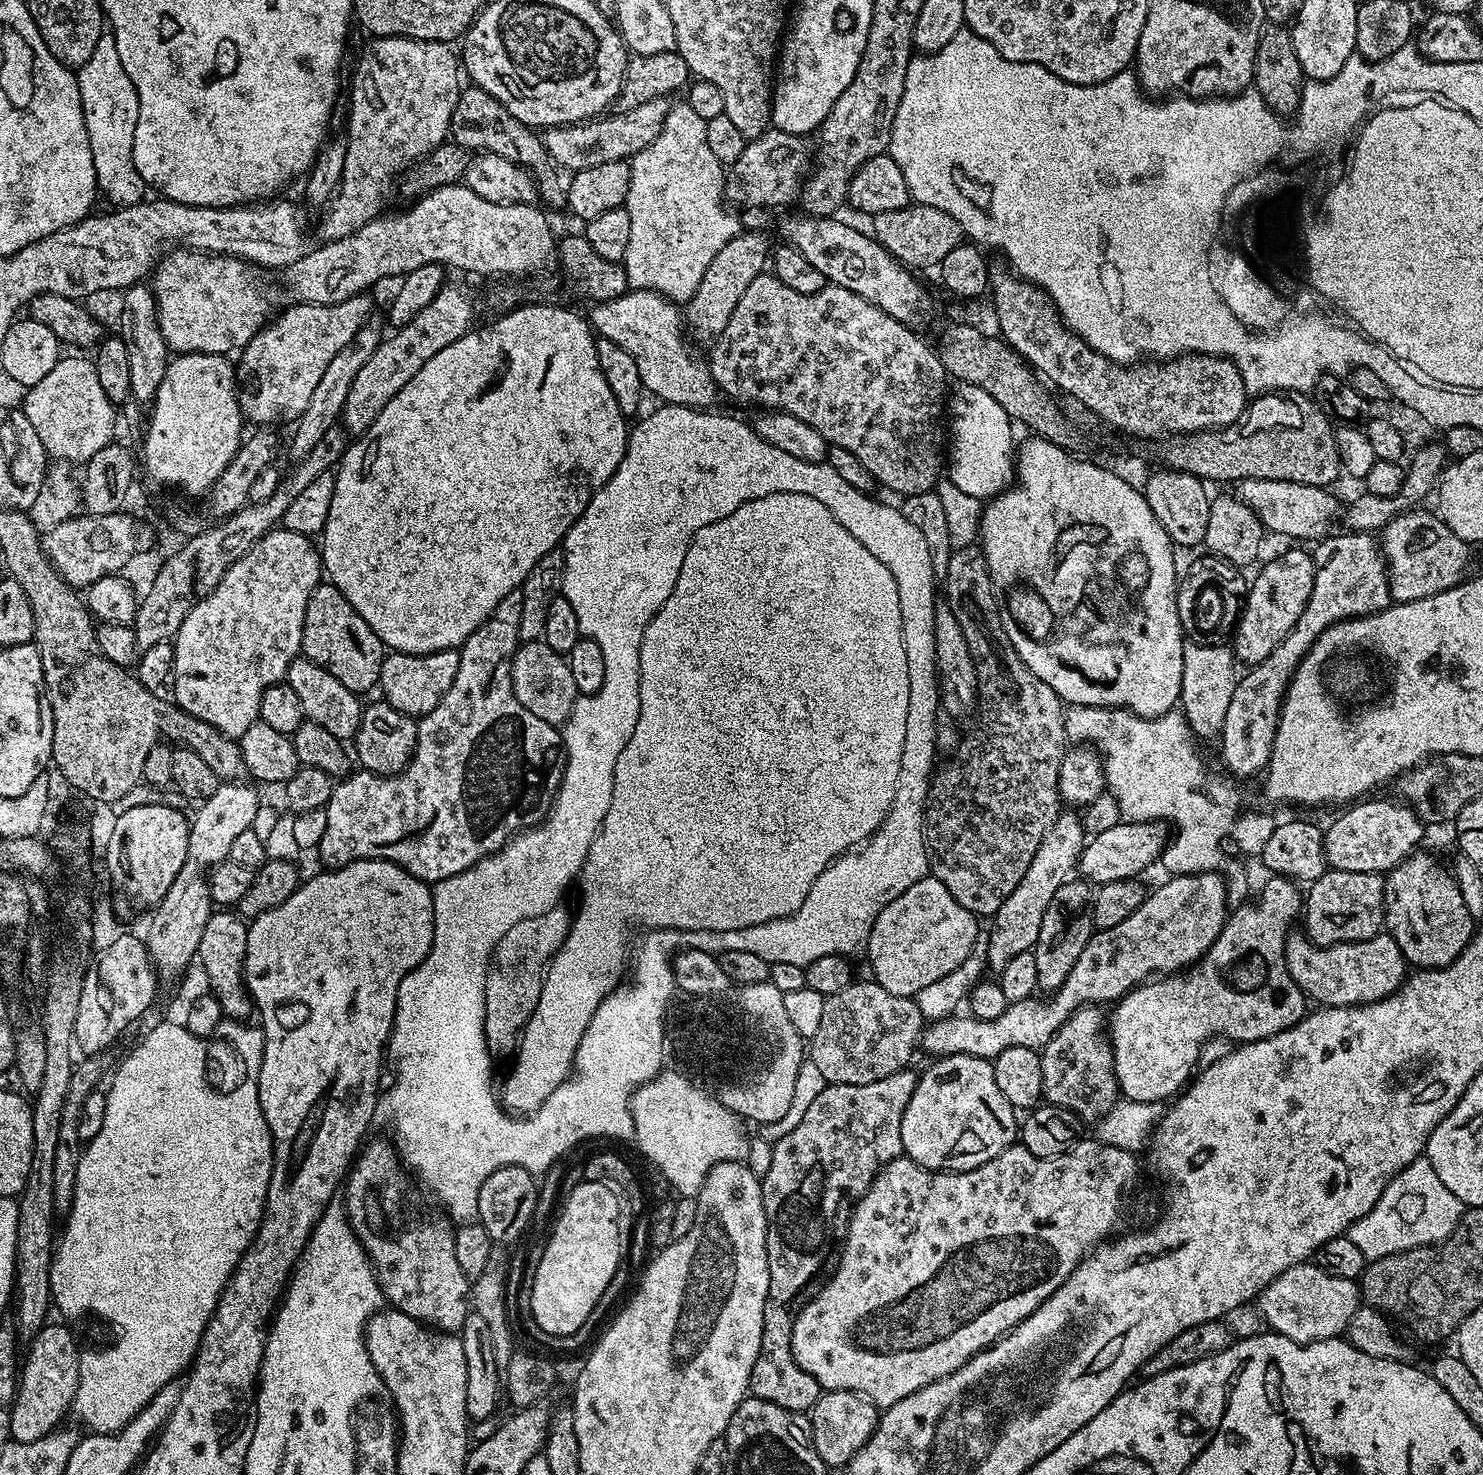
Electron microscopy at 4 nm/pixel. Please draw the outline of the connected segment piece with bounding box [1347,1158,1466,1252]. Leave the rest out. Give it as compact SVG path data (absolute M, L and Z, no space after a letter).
M1421 1158L1406 1166L1388 1183L1376 1205L1350 1225L1347 1235L1353 1238L1400 1236L1398 1248L1405 1252L1418 1246L1439 1244L1455 1230L1465 1211L1466 1205L1442 1186L1434 1170L1429 1168L1427 1159Z

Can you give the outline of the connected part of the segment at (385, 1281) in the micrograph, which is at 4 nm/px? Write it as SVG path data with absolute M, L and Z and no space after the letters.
M387 1139L384 1140L376 1140L373 1144L365 1143L346 1177L346 1183L342 1188L342 1207L348 1223L356 1231L356 1237L368 1253L381 1294L395 1311L404 1312L410 1318L419 1320L421 1324L429 1325L441 1332L459 1333L470 1311L470 1279L461 1266L458 1266L453 1225L447 1219L431 1220L430 1217L424 1216L421 1220L406 1225L399 1232L400 1203L404 1200L409 1177L402 1167L395 1147Z

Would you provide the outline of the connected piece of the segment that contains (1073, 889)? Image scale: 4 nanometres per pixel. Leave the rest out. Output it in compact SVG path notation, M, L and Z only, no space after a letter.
M1072 878L1058 888L1046 908L1042 925L1040 925L1040 934L1032 949L1034 962L1038 965L1036 987L1041 993L1055 992L1062 986L1062 982L1066 982L1066 974L1074 970L1074 962L1078 962L1078 955L1082 954L1086 942L1089 941L1094 931L1091 917L1085 916L1091 907L1093 895L1091 885L1087 881Z

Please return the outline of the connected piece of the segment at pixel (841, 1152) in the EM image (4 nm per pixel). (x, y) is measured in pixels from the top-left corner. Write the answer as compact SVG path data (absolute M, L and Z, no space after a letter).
M905 1070L878 1078L878 1082L828 1084L822 1094L814 1098L810 1110L802 1114L802 1122L798 1122L798 1126L794 1126L786 1138L771 1145L772 1157L768 1160L768 1169L762 1172L760 1182L762 1206L766 1210L766 1258L770 1266L770 1290L762 1322L762 1346L758 1350L758 1362L754 1362L748 1383L753 1397L765 1399L785 1411L805 1414L811 1413L818 1402L822 1394L820 1383L806 1374L798 1362L794 1362L792 1327L796 1312L793 1311L792 1303L819 1278L820 1272L829 1271L838 1252L837 1245L848 1234L848 1220L856 1201L868 1192L877 1174L891 1160L897 1160L902 1155L902 1114L906 1110L906 1102L910 1102L910 1094L914 1094L917 1079L915 1071Z

